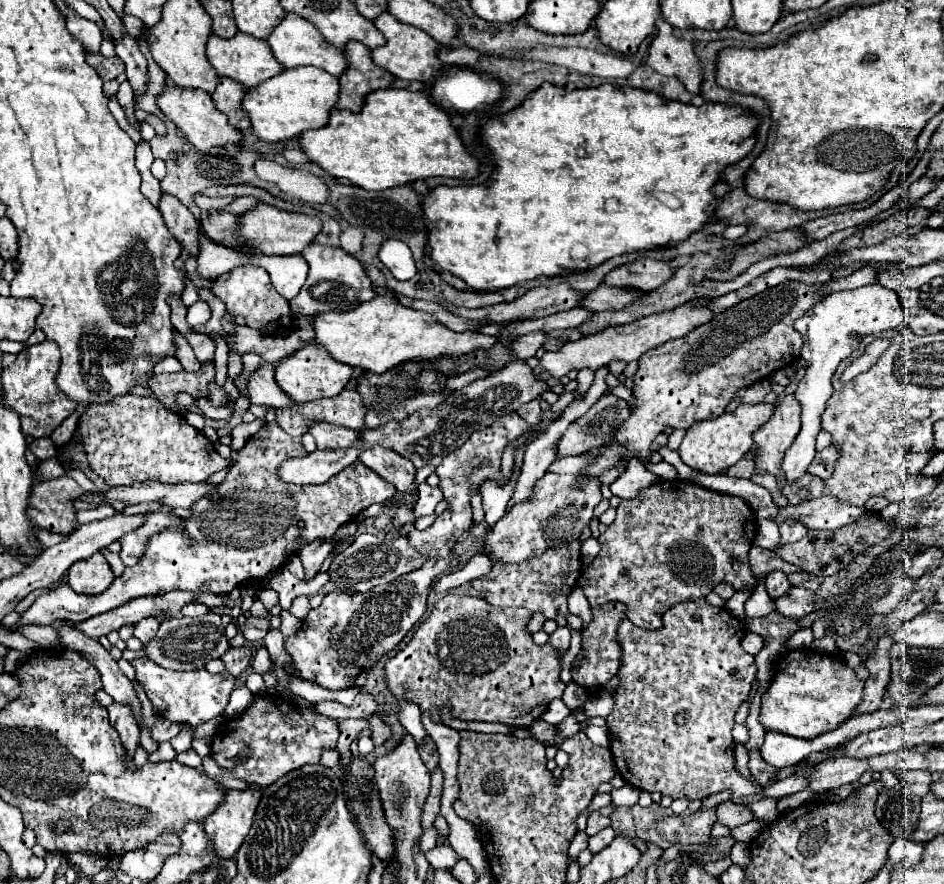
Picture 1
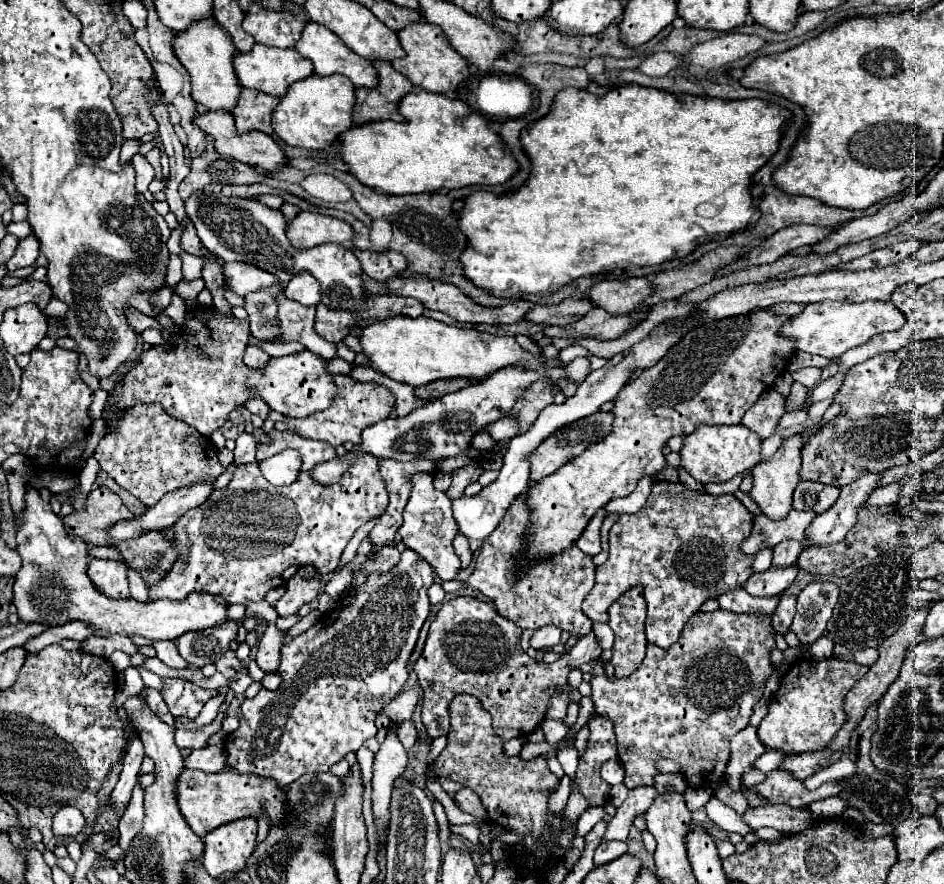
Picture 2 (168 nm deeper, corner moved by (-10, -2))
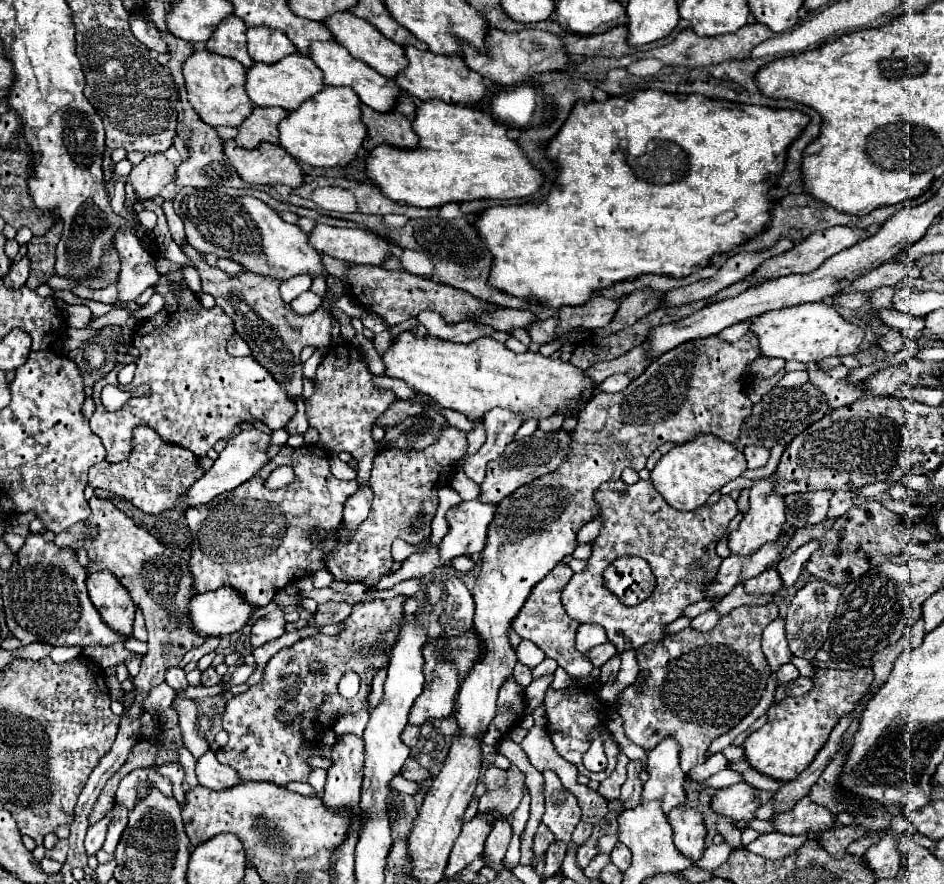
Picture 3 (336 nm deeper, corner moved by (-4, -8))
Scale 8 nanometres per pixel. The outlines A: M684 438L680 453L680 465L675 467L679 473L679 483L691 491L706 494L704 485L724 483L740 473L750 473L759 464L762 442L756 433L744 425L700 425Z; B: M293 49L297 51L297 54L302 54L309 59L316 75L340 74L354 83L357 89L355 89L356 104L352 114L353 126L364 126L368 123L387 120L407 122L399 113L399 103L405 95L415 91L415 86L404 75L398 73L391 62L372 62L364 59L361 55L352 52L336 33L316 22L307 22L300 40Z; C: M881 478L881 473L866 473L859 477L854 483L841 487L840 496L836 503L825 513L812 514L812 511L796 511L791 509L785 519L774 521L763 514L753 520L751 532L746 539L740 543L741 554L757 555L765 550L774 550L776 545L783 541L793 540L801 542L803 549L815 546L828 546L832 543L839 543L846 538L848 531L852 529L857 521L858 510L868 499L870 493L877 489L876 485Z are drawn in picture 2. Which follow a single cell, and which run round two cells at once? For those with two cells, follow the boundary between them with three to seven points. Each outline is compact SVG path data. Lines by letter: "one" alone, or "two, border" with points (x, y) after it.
A: two, border (679, 466), (691, 475), (703, 485)
B: two, border (375, 62), (374, 66), (378, 75), (378, 84), (374, 88), (357, 88)
C: two, border (817, 514), (807, 526), (802, 541)

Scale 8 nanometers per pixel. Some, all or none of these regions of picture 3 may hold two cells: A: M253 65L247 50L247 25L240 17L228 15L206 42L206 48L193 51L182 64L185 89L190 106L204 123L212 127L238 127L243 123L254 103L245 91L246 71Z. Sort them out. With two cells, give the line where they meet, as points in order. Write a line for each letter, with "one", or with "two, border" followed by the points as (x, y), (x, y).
A: two, border (205, 49), (207, 48), (210, 51), (225, 56), (232, 56), (246, 70)

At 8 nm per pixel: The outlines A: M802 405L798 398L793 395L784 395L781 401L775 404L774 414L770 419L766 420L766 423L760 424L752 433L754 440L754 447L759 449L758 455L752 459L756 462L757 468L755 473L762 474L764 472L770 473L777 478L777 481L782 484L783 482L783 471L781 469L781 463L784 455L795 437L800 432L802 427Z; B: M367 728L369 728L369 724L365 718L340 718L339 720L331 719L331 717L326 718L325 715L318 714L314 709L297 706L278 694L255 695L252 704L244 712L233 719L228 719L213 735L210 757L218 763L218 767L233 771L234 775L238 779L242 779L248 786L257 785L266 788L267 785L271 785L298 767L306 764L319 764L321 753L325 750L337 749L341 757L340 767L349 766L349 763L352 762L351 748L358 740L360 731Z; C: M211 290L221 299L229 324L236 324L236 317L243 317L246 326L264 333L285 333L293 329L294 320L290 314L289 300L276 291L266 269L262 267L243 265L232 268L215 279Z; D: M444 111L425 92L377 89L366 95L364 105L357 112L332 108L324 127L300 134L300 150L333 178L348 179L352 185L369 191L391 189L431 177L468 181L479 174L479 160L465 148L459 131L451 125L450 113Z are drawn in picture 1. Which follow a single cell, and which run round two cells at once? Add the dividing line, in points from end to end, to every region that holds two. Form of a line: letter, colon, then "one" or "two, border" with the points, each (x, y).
A: one
B: two, border (338, 720), (338, 738), (335, 748)
C: one
D: one

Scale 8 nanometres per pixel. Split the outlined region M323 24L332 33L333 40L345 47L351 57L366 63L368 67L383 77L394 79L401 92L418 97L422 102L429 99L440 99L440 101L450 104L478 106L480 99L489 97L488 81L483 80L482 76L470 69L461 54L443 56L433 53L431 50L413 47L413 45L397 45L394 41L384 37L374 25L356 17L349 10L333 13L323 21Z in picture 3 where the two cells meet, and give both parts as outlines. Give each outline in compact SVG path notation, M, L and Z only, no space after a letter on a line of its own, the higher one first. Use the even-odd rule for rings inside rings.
M346 10L333 13L323 21L323 24L332 33L333 40L342 45L342 47L345 47L351 57L366 63L368 67L374 69L383 77L394 79L407 66L404 46L390 41L374 25L362 18L356 17L351 11Z
M413 45L404 46L404 52L407 66L394 77L401 92L418 97L422 102L429 99L440 99L442 102L461 104L461 106L478 106L480 99L484 99L484 97L488 99L488 81L483 80L482 76L470 69L461 54L443 56L433 53L431 50L413 47Z

